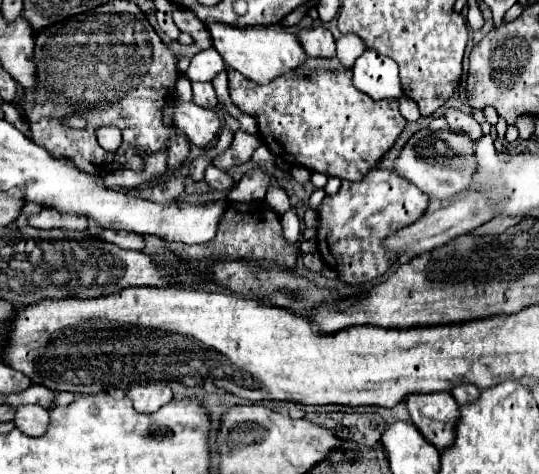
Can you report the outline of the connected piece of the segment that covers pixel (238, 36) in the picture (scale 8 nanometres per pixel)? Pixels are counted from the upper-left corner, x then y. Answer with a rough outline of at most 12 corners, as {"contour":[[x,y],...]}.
{"contour":[[207,24],[225,64],[257,84],[301,66],[295,34]]}

